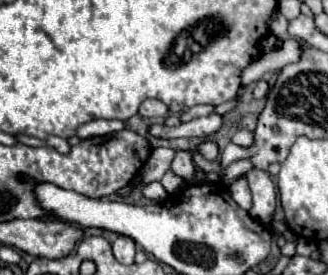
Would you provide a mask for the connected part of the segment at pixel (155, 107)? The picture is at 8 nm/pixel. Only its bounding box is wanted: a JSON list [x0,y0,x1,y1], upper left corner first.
[139,99,169,117]

